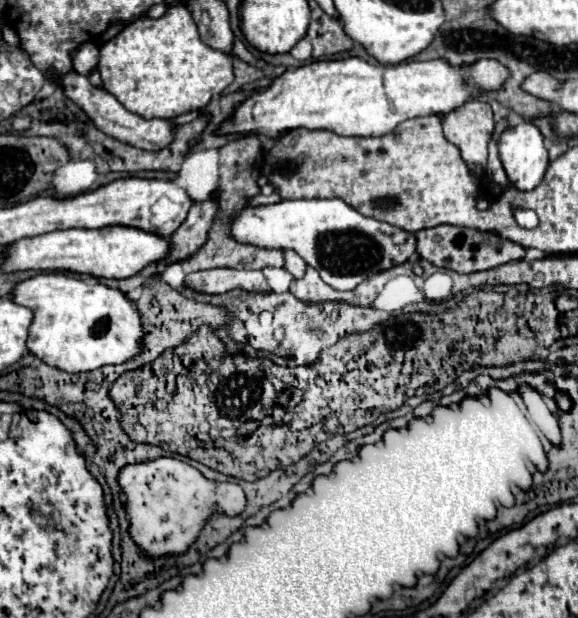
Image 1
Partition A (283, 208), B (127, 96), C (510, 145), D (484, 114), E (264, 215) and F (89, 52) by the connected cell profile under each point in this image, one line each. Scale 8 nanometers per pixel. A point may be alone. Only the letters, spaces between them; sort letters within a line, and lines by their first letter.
A E
B
C
D
F

